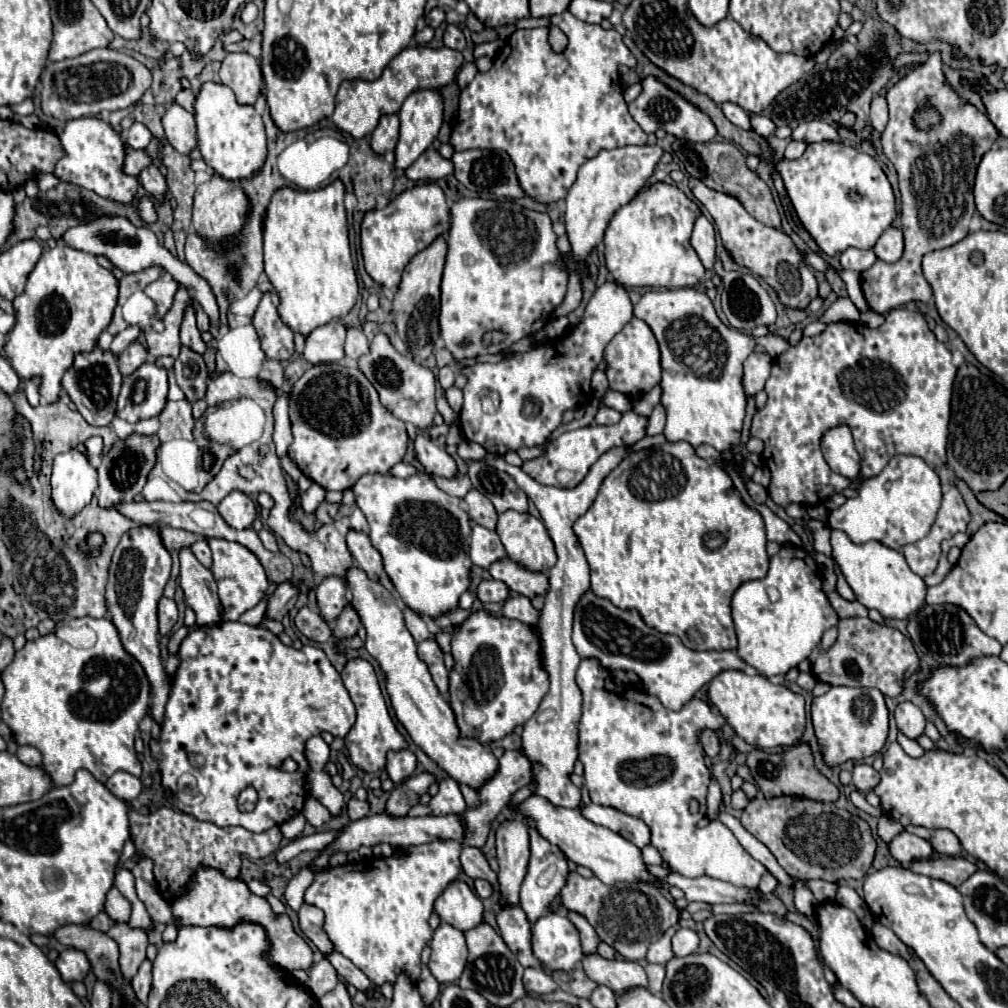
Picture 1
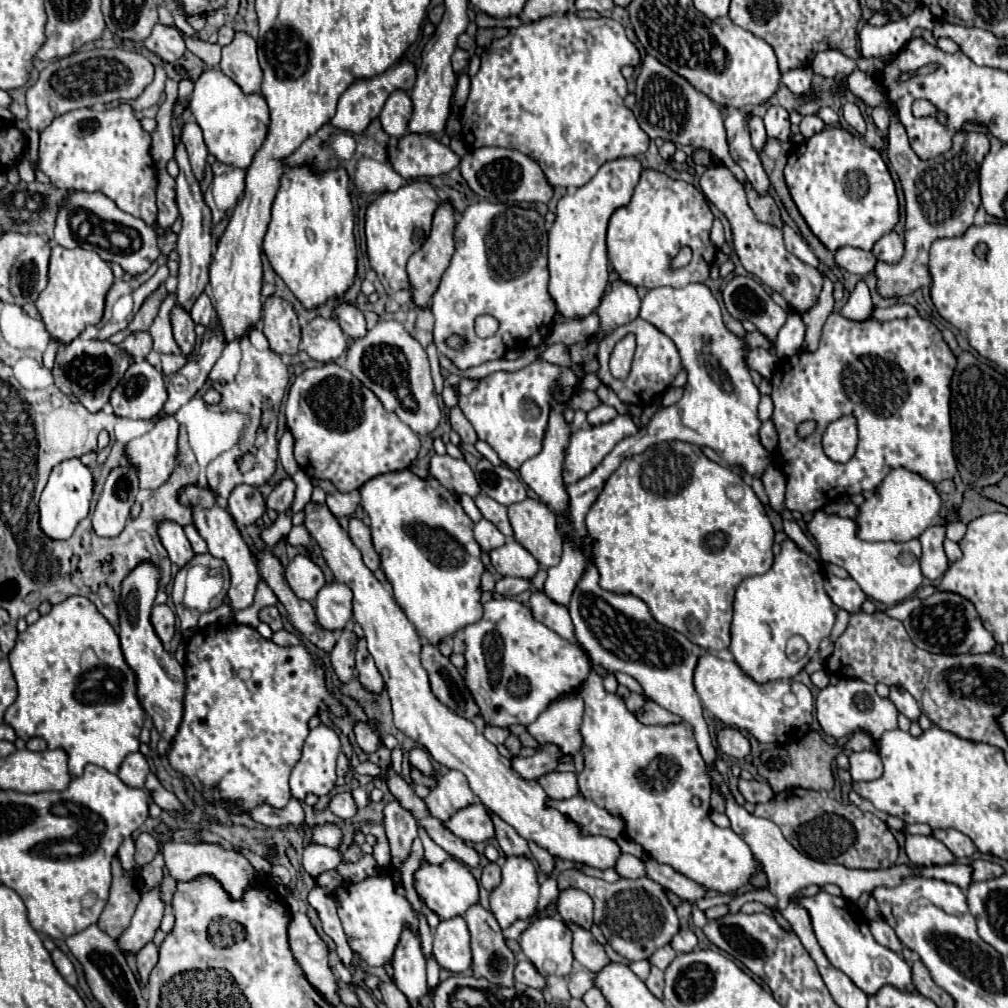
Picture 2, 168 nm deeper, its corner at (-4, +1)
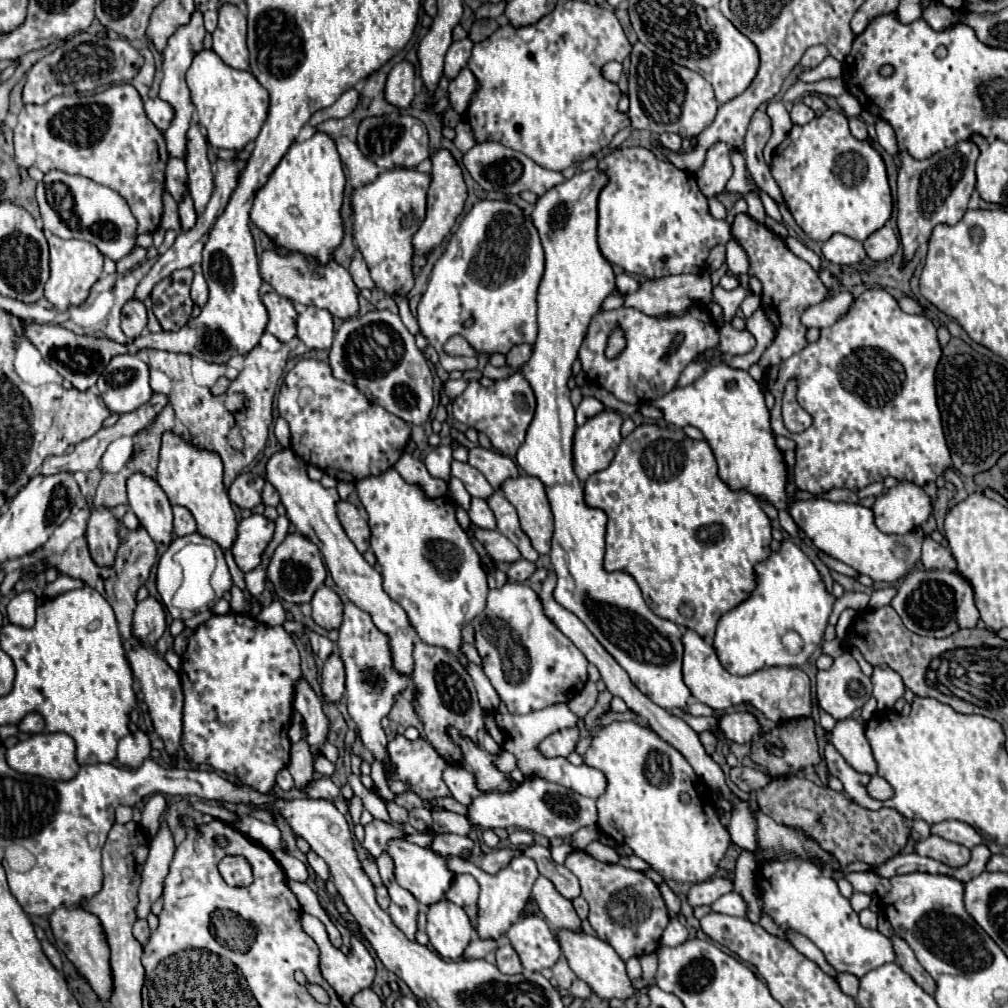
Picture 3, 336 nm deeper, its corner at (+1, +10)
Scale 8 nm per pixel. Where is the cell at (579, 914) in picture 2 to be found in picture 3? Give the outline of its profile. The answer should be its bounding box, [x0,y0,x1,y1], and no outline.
[524,845,580,899]

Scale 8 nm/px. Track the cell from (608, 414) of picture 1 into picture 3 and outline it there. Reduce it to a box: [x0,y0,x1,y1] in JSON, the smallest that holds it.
[576,397,604,427]

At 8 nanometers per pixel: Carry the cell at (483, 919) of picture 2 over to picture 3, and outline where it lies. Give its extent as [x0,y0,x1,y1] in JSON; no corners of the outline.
[444,875,478,921]

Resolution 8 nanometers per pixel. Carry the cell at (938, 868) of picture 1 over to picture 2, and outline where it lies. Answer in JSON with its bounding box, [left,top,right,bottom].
[971,860,1003,882]

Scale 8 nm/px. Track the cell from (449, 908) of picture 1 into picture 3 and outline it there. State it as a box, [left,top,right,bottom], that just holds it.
[386,839,454,905]

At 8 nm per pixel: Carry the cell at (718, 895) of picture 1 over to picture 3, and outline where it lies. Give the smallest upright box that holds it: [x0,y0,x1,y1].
[618,855,650,871]

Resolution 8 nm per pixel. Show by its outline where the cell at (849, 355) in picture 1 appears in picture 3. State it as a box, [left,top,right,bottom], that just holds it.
[768,289,952,495]

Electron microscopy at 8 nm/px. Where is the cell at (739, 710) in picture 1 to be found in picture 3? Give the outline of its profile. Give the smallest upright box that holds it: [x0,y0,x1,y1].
[682,629,812,723]

